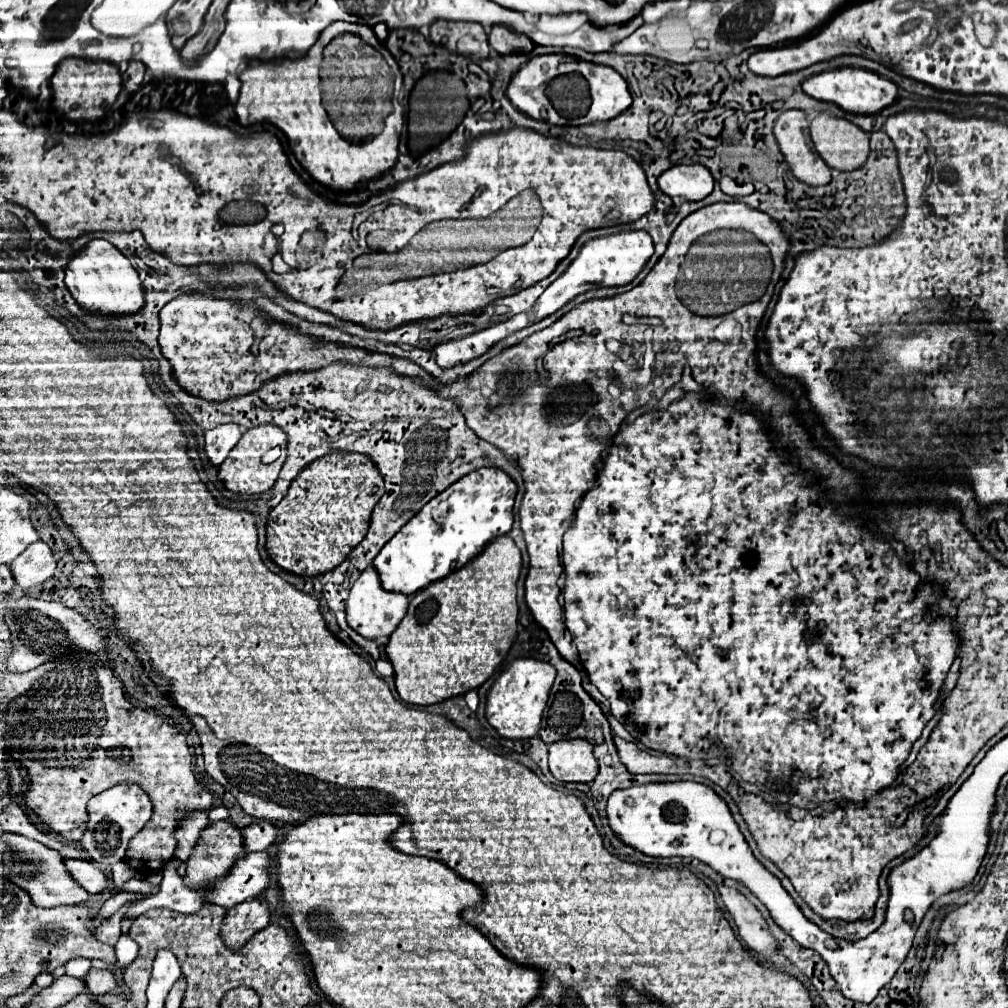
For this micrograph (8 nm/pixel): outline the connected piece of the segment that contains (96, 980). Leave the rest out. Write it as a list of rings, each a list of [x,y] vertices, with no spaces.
[[[90,968],[86,978],[84,978],[84,984],[86,984],[86,992],[88,994],[94,994],[94,996],[100,996],[100,994],[108,994],[114,990],[116,986],[116,980],[112,976],[110,970],[98,970],[98,968]]]

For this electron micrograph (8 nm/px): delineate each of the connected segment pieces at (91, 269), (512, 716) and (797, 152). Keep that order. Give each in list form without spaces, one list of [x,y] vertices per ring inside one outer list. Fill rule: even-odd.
[[[92,240],[82,252],[70,258],[66,268],[66,286],[70,288],[76,304],[90,314],[128,316],[138,314],[144,308],[144,286],[138,272],[130,260],[106,240]]]
[[[518,658],[514,660],[494,682],[486,700],[486,720],[490,726],[502,736],[510,740],[532,738],[540,730],[542,712],[548,702],[550,688],[554,684],[556,670],[548,662],[534,658]]]
[[[784,110],[774,124],[774,136],[792,174],[808,186],[824,186],[830,182],[830,168],[812,150],[806,112]]]

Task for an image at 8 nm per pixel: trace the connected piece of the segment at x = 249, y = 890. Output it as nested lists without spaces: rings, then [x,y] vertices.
[[[252,852],[244,854],[240,862],[236,862],[232,874],[222,878],[220,882],[208,884],[206,902],[232,908],[240,902],[246,902],[268,888],[270,882],[270,854],[268,852]]]

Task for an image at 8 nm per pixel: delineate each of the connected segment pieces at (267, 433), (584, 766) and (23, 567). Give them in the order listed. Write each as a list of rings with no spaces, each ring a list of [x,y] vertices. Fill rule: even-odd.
[[[262,424],[262,426],[256,426],[252,430],[248,430],[240,442],[232,448],[232,452],[228,454],[226,462],[220,464],[218,468],[218,480],[224,484],[226,490],[230,492],[238,492],[238,494],[262,494],[266,490],[270,490],[278,478],[278,472],[284,464],[284,458],[286,458],[286,434],[274,426],[274,424]],[[272,448],[282,448],[282,456],[272,462],[272,464],[262,464],[262,454],[266,454],[268,450]]]
[[[558,740],[550,744],[550,772],[560,782],[590,784],[598,774],[598,762],[592,754],[594,746],[586,740]]]
[[[36,540],[10,564],[10,570],[20,588],[32,588],[52,578],[56,560],[50,546],[42,540]]]

